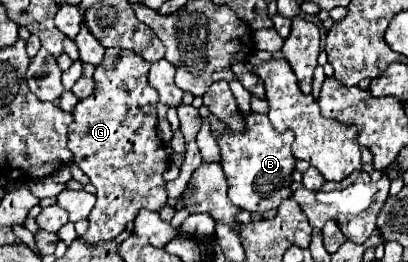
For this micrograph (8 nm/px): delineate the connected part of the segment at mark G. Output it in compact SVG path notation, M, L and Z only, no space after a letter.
M106 49L104 61L94 71L94 93L74 107L68 149L74 153L74 163L98 189L98 201L88 215L88 231L82 235L88 245L114 239L140 209L158 211L168 201L162 179L168 153L156 131L158 93L148 85L148 69L150 63L130 49Z

